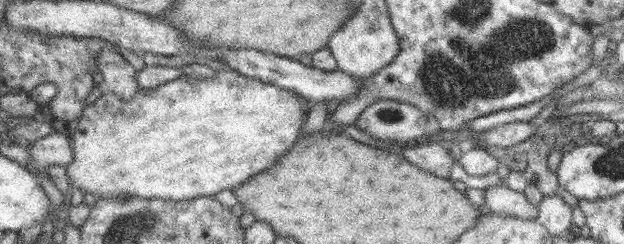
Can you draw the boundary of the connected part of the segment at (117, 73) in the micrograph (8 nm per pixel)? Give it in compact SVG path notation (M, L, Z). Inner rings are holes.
M106 47L100 53L99 59L105 87L125 101L133 99L135 93L141 89L137 82L137 68L129 64L123 54Z

